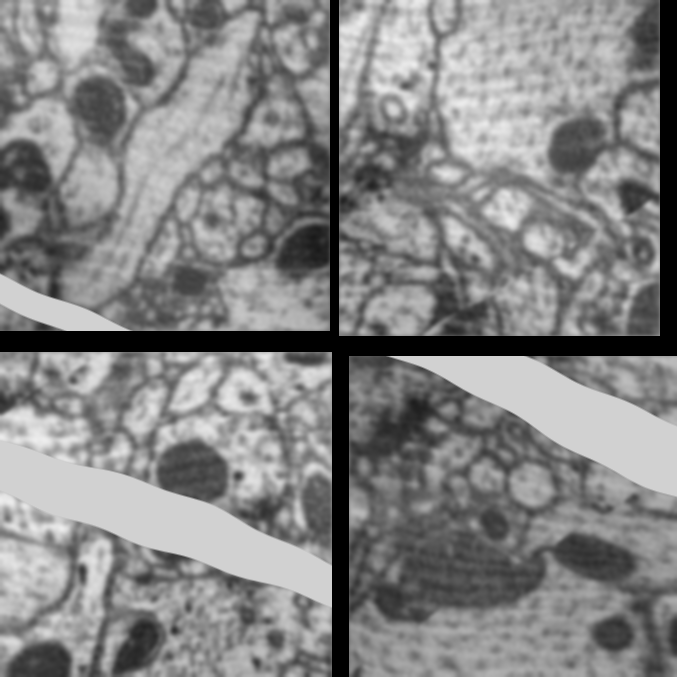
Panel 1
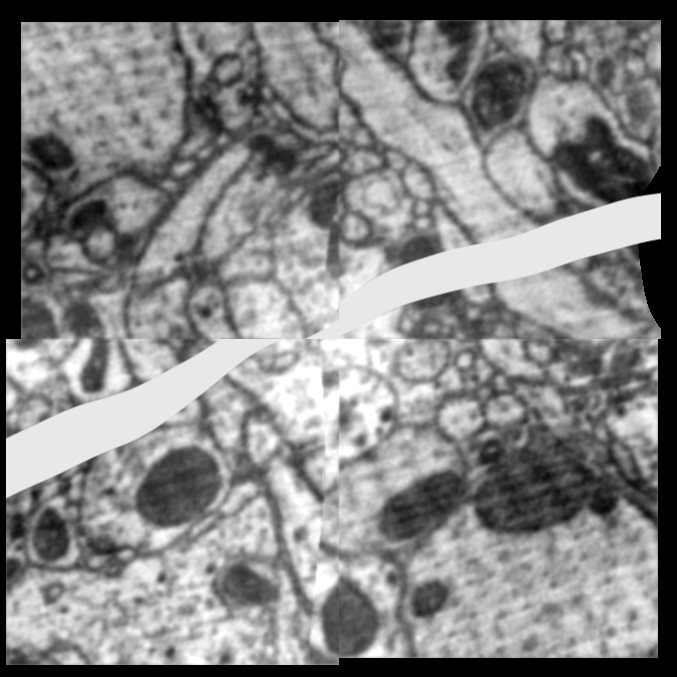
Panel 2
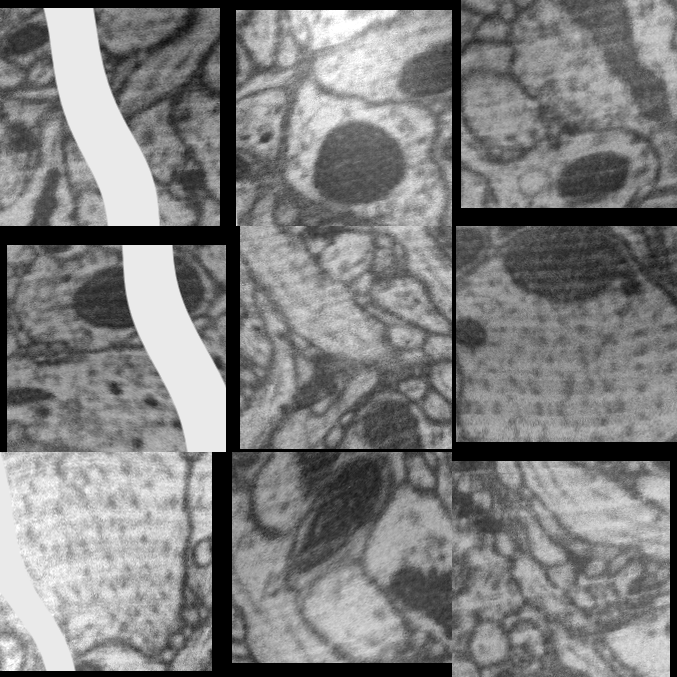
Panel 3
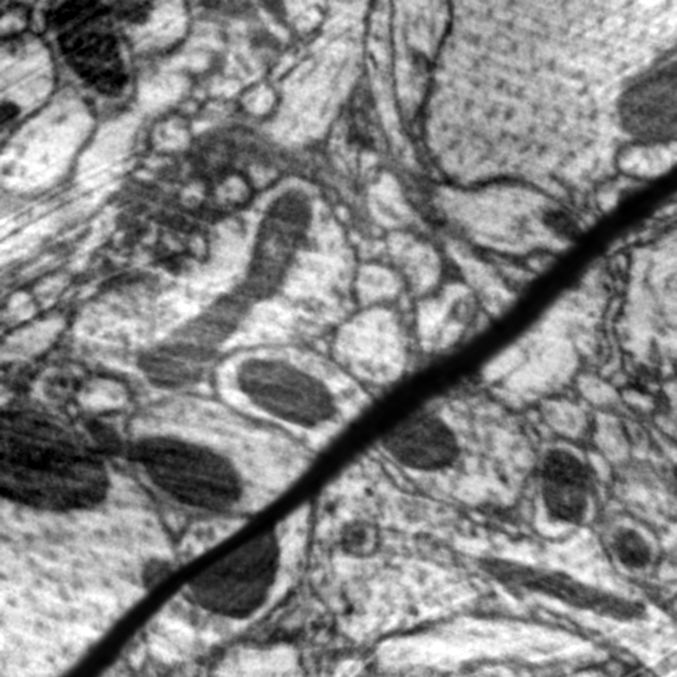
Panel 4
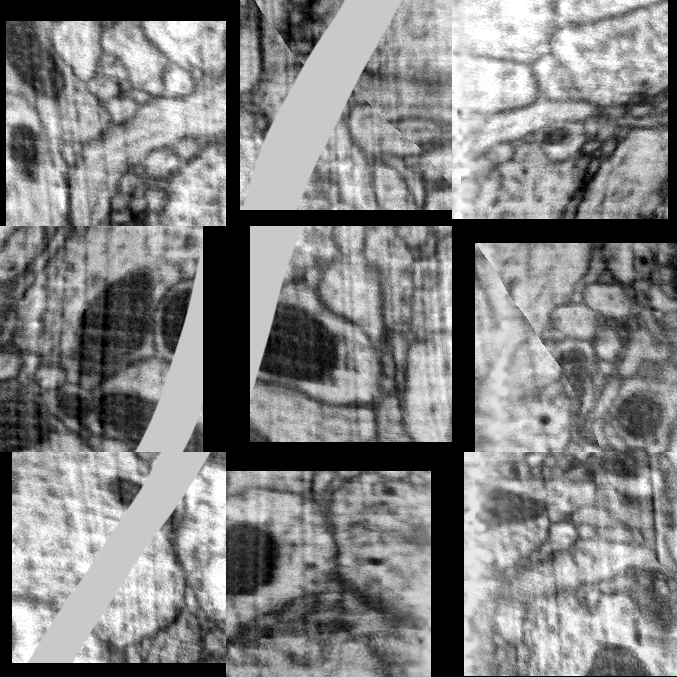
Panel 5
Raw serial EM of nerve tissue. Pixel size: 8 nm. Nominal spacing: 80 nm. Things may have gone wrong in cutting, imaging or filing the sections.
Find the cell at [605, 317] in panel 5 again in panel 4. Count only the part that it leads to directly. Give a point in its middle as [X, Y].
[599, 393]

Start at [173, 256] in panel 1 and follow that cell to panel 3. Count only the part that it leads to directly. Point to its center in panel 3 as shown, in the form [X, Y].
[507, 472]

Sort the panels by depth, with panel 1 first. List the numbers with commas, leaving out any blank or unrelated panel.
1, 2, 3, 4, 5

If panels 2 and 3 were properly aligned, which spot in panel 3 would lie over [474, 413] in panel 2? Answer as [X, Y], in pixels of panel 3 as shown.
[494, 633]

